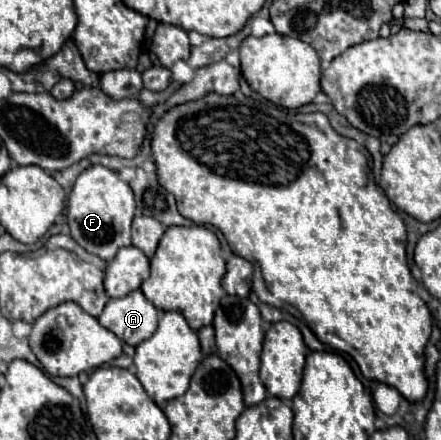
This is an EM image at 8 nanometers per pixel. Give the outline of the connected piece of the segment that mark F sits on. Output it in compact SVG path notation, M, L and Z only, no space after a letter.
M104 166L86 168L74 182L68 198L68 226L72 238L90 254L102 260L112 260L122 246L130 246L130 224L134 218L132 188L118 178L118 174Z

